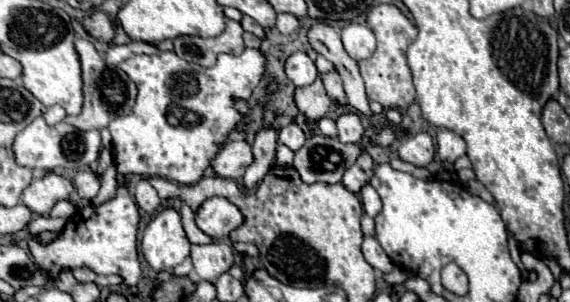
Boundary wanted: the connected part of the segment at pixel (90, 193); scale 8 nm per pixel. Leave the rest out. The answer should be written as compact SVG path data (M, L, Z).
M80 170L76 176L74 176L74 186L80 194L80 198L86 198L86 200L92 200L100 188L100 180L96 178L96 174L92 170Z

